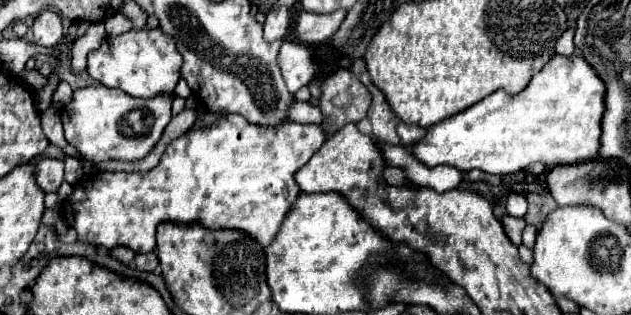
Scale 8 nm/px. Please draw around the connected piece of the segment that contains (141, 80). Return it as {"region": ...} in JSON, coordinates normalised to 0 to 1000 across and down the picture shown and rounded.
{"region":[[[231,79],[187,111],[184,130],[177,117],[165,124],[158,156],[141,168],[136,225],[165,276],[187,276],[203,302],[238,314],[247,302],[276,302],[285,257],[285,213],[288,175],[282,168],[276,124],[254,86]]]}

